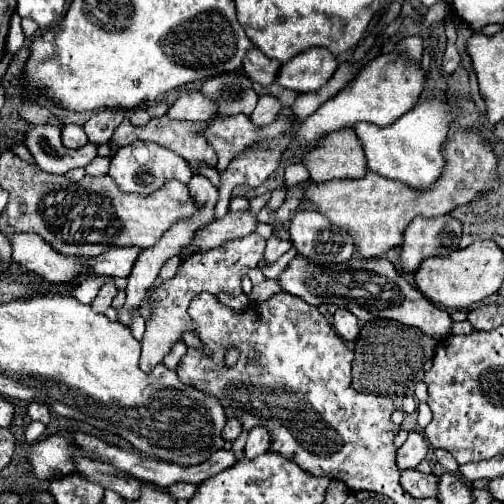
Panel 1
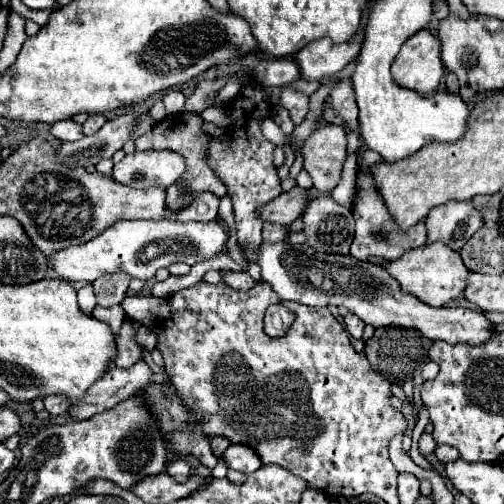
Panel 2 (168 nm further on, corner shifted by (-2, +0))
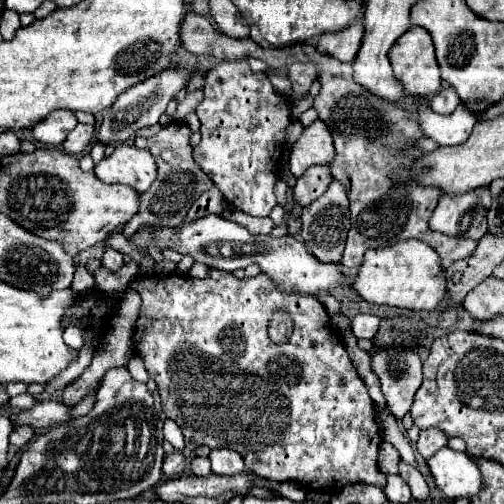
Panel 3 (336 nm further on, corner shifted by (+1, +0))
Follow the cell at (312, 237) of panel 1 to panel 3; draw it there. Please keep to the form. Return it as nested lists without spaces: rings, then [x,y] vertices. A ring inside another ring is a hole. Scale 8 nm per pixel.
[[[337,179],[331,181],[329,189],[319,199],[309,203],[309,207],[303,207],[301,221],[303,221],[301,239],[307,251],[313,257],[321,259],[323,263],[341,263],[345,241],[347,241],[347,231],[349,231],[349,199],[347,199],[345,187]]]

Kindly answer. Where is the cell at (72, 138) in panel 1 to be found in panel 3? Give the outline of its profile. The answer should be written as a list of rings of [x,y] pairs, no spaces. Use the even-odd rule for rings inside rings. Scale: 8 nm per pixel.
[[[57,109],[57,111],[51,111],[43,121],[39,121],[35,127],[33,127],[33,137],[43,143],[43,145],[49,145],[49,147],[59,147],[67,133],[71,129],[75,129],[77,125],[77,117],[73,111],[69,109]]]

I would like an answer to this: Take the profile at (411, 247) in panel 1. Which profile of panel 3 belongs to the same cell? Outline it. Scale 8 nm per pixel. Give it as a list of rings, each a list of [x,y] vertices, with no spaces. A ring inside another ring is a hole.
[[[489,187],[467,191],[465,195],[441,195],[429,227],[449,237],[479,241],[487,233],[485,215],[491,207]]]

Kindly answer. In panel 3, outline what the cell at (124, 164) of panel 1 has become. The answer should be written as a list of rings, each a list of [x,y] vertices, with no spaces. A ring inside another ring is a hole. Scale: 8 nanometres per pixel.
[[[117,145],[113,155],[95,165],[95,175],[105,183],[129,185],[143,193],[157,177],[157,163],[149,151],[133,145]]]

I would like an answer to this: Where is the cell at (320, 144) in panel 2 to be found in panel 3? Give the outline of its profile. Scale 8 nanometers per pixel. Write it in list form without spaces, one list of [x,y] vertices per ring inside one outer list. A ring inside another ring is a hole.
[[[317,119],[303,129],[301,137],[293,143],[289,155],[289,169],[295,177],[301,177],[311,165],[329,165],[335,157],[335,147],[327,125]]]

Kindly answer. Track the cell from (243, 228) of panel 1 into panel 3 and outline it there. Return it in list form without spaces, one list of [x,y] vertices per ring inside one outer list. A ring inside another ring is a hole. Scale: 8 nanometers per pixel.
[[[309,167],[299,179],[297,179],[297,185],[293,189],[293,195],[295,195],[295,201],[305,207],[309,205],[311,201],[315,201],[317,197],[321,197],[325,193],[325,189],[329,187],[333,175],[331,175],[331,167]]]

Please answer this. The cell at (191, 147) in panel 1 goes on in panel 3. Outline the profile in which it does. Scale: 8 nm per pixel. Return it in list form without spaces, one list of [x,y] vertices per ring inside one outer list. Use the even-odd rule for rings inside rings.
[[[173,121],[173,123],[165,125],[153,137],[135,137],[135,147],[151,151],[153,159],[161,167],[161,173],[157,173],[157,179],[153,181],[149,191],[141,193],[141,203],[139,203],[137,215],[133,215],[133,219],[129,219],[129,223],[123,227],[125,237],[135,235],[135,231],[141,223],[153,223],[159,227],[177,227],[185,219],[193,201],[203,191],[213,187],[213,181],[201,171],[201,167],[197,167],[197,163],[191,157],[189,137],[191,137],[191,129],[183,121],[179,121],[179,123]]]

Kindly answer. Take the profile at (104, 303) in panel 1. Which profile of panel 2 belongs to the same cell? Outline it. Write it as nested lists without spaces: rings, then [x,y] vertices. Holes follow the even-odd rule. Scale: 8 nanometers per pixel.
[[[114,273],[114,275],[106,275],[102,279],[98,279],[94,285],[94,293],[96,293],[96,301],[102,307],[112,307],[122,303],[122,299],[128,293],[128,283],[130,277],[126,273]]]

